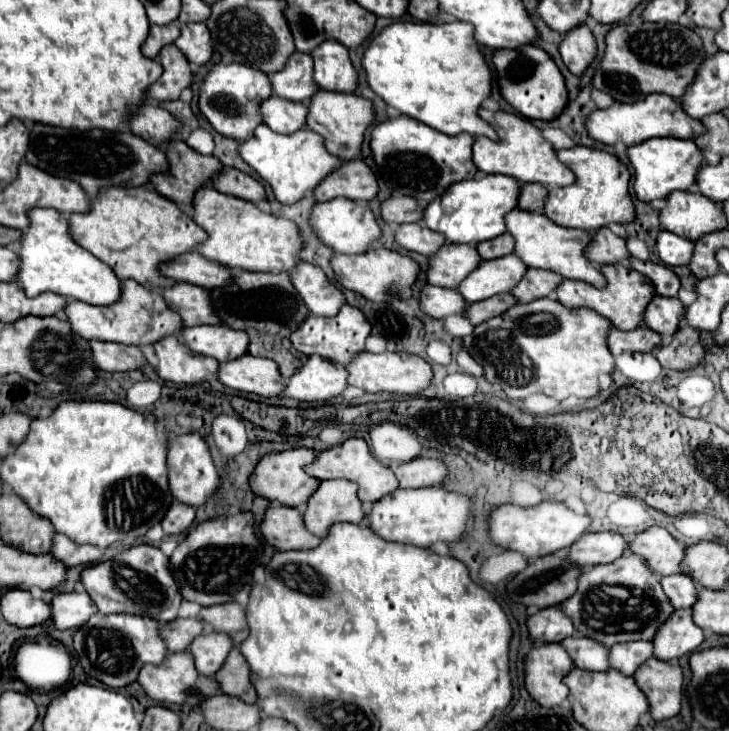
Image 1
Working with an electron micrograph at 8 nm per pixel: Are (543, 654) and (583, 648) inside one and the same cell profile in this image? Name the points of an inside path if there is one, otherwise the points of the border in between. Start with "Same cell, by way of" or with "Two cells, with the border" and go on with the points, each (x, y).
Two cells, with the border (561, 642), (565, 646), (565, 649), (567, 649), (567, 651), (571, 654), (571, 659), (573, 659), (574, 663), (574, 668)

